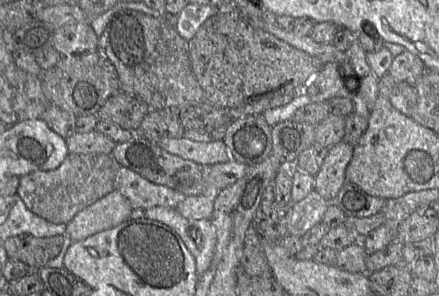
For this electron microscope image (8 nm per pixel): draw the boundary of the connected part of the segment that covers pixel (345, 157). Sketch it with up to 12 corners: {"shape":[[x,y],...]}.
{"shape":[[353,146],[330,147],[314,177],[314,190],[329,203],[346,181]]}

